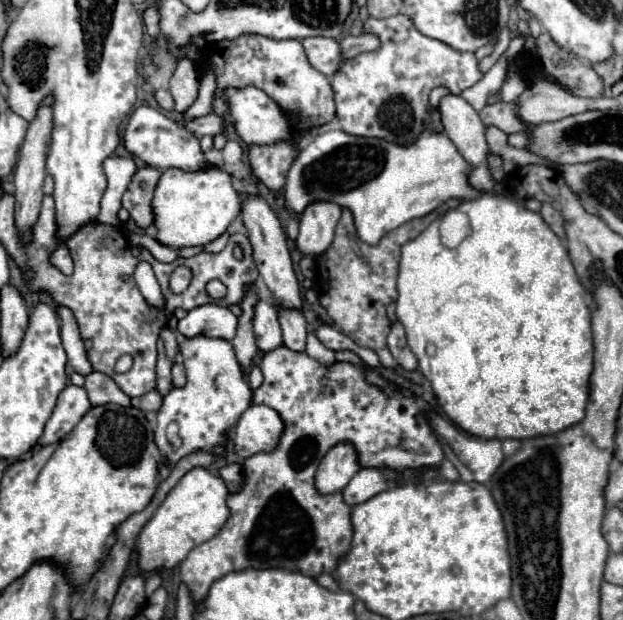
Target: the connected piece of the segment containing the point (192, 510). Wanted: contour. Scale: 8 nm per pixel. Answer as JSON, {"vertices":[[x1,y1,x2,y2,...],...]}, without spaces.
{"vertices":[[195,467,189,473,185,473,139,533,139,567,143,571,175,567,187,557,187,553,195,545,201,545,209,541,213,535,217,535,229,519,227,495,229,491,225,481,219,475,207,471,205,467]]}

